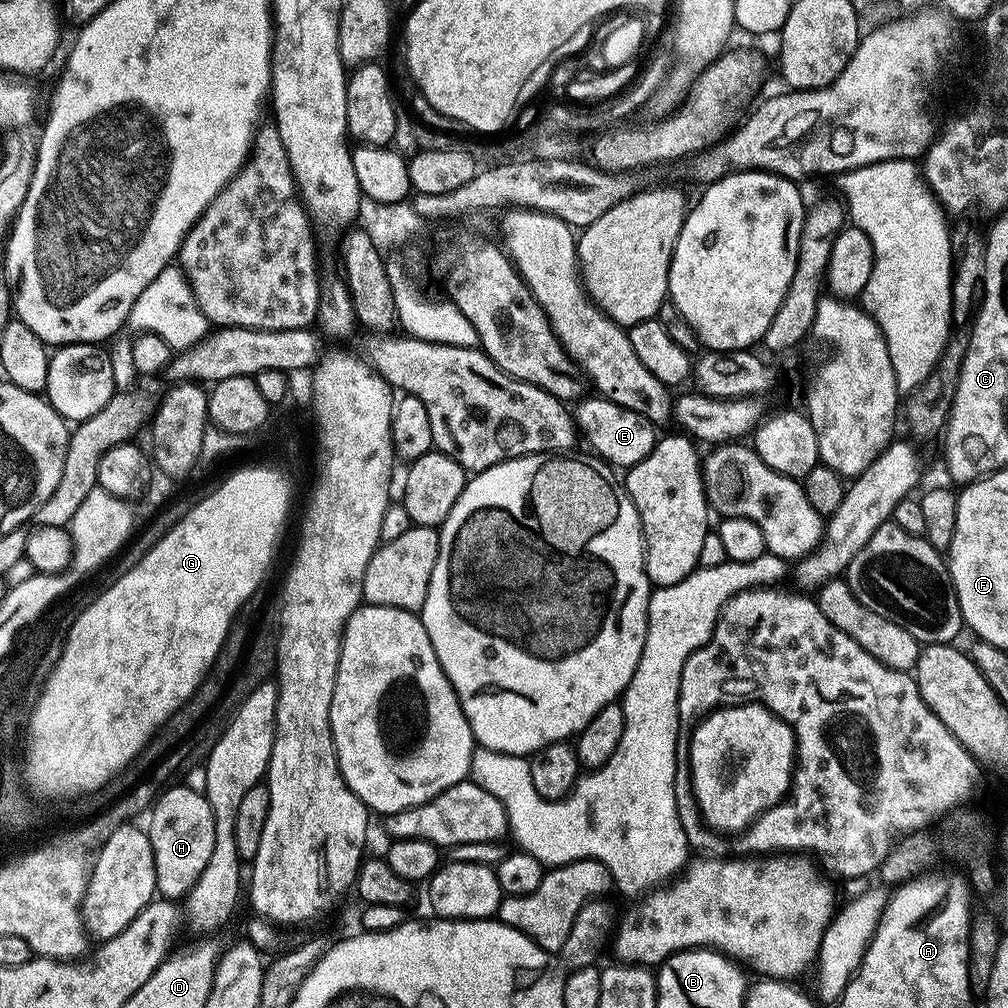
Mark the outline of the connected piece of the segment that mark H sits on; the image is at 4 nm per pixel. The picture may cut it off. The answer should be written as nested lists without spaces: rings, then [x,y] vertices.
[[[187,786],[167,787],[150,808],[146,831],[154,854],[156,890],[163,899],[173,902],[187,897],[188,891],[202,878],[202,870],[214,854],[214,810],[204,793]]]

